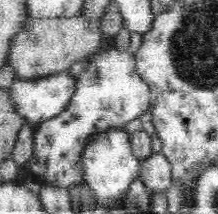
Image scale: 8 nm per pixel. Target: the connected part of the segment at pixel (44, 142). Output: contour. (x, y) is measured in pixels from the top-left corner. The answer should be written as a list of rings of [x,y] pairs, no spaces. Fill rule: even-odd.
[[[117,48],[98,49],[86,61],[88,62],[86,68],[78,77],[74,77],[74,94],[71,95],[66,108],[59,115],[42,121],[32,128],[34,151],[27,175],[42,184],[54,186],[58,189],[68,190],[83,183],[82,155],[85,153],[86,147],[100,133],[110,128],[124,127],[128,122],[142,116],[151,107],[152,93],[150,86],[138,74],[135,54],[129,53],[128,50],[119,51]]]

